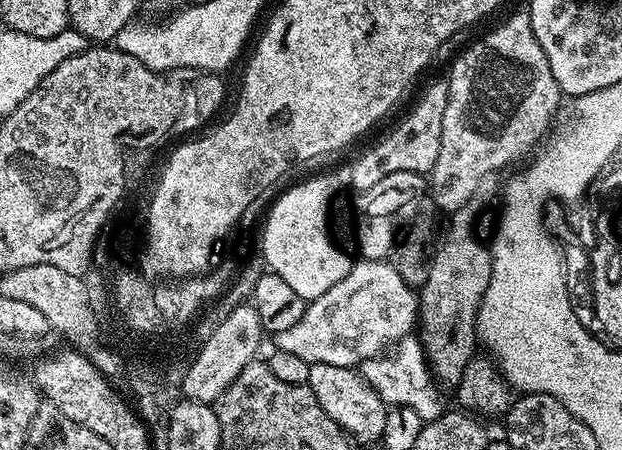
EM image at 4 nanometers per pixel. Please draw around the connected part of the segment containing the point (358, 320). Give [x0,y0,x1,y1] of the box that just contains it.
[272,259,419,367]

